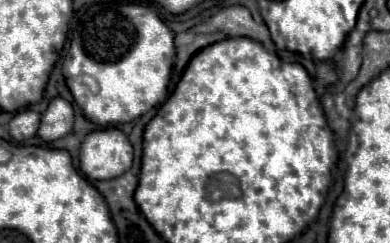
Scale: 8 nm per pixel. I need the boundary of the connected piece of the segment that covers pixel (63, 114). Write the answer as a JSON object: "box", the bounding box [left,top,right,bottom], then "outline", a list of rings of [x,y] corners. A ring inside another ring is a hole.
{"box":[38,97,74,141],"outline":[[[54,97],[42,115],[38,137],[44,141],[56,141],[72,131],[72,123],[74,123],[72,105],[62,97]]]}

